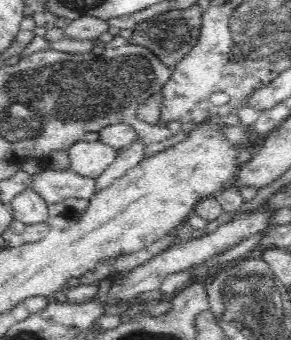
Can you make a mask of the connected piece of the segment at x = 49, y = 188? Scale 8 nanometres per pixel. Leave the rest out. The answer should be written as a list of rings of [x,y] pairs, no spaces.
[[[42,168],[31,174],[31,182],[26,190],[39,195],[47,204],[59,204],[67,198],[90,200],[95,196],[96,180],[77,175],[69,169]]]

